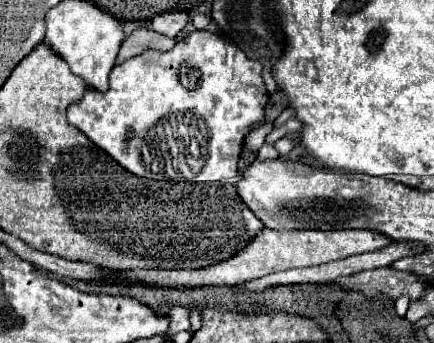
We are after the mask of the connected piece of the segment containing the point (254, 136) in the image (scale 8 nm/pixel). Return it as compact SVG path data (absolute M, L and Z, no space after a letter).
M269 122L267 126L261 126L261 128L257 128L257 130L253 130L253 132L247 136L245 146L247 146L249 150L259 150L259 148L265 144L265 138L267 138L271 132L273 132L273 122Z

